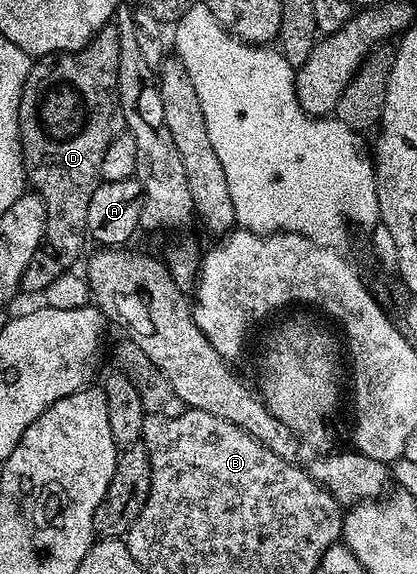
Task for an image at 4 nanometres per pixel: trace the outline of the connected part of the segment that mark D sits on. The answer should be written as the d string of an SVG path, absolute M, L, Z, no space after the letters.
M109 22L88 45L77 52L55 52L52 56L41 56L33 63L30 73L30 100L32 96L32 116L28 110L20 114L20 141L24 155L24 175L27 183L44 200L48 225L44 231L42 247L30 258L26 274L20 283L26 293L43 294L46 286L54 282L63 272L71 272L77 266L76 259L84 248L88 223L86 214L90 210L90 198L102 183L100 167L108 156L112 139L124 128L124 116L120 112L120 95L116 87L116 67L118 66L118 30Z

